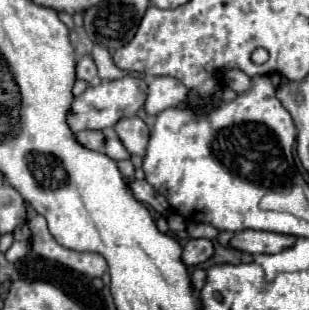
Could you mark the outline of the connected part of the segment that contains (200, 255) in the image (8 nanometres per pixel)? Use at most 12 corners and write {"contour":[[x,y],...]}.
{"contour":[[197,238],[185,244],[185,266],[205,262],[213,254],[211,240]]}

